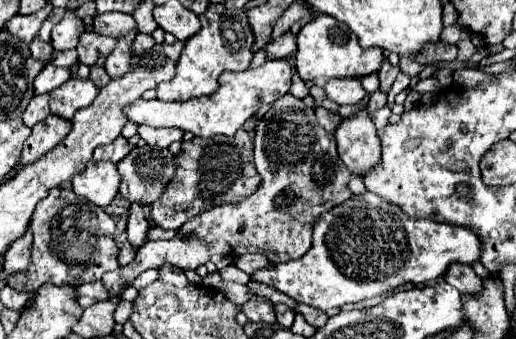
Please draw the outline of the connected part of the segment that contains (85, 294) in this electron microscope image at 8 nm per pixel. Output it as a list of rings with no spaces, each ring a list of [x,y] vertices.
[[[93,281],[93,283],[77,287],[77,303],[81,307],[89,307],[89,305],[93,305],[97,301],[107,301],[107,299],[111,299],[111,295],[105,289],[103,281]]]

